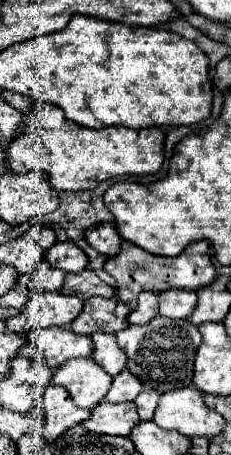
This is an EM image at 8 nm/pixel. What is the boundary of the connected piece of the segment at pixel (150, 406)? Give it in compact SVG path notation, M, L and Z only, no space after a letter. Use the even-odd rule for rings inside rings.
M144 391L144 393L140 393L138 397L136 397L136 405L138 405L138 415L142 417L142 421L150 421L152 419L152 415L154 415L154 409L156 409L156 405L158 405L158 397L160 397L160 393L158 391Z

